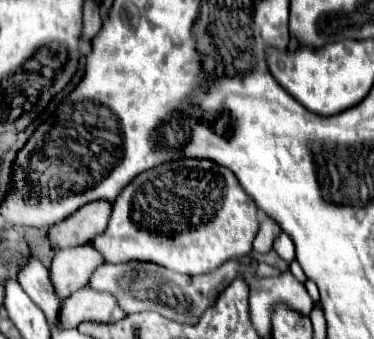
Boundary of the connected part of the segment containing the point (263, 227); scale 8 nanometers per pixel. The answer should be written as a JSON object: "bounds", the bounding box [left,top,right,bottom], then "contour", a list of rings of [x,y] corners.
{"bounds":[254,217,282,253],"contour":[[[264,217],[262,223],[260,223],[260,231],[258,231],[256,239],[254,239],[254,249],[256,249],[258,253],[268,253],[268,251],[272,249],[272,245],[274,245],[274,239],[276,239],[280,233],[282,233],[282,231],[280,231],[280,225],[274,223],[274,219]]]}

